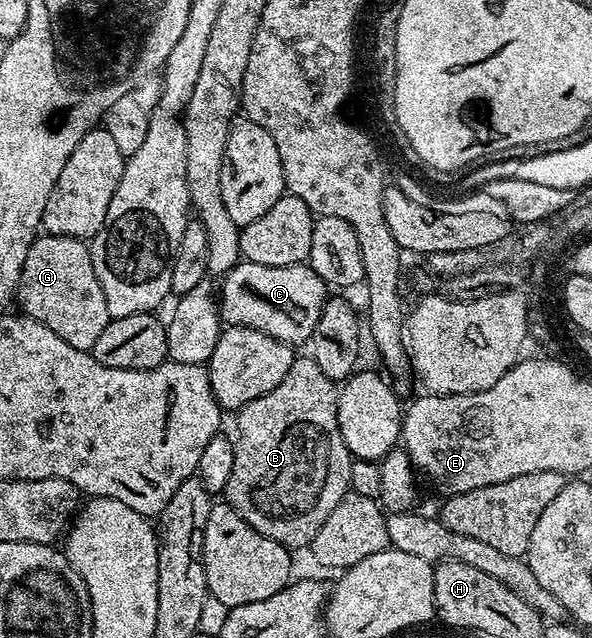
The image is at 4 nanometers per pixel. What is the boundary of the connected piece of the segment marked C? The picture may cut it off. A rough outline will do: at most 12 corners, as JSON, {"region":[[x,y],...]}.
{"region":[[303,262],[221,277],[227,325],[311,339],[328,286]]}

